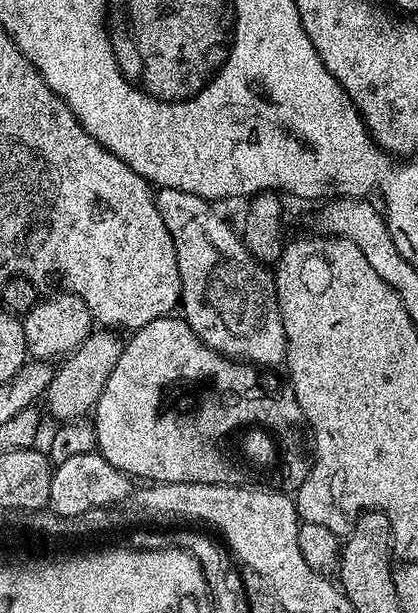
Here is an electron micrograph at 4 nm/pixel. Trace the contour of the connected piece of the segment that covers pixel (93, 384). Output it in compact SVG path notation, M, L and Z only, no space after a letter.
M97 328L88 334L87 339L67 359L59 362L60 369L58 365L53 372L46 394L48 409L57 417L57 422L78 421L87 418L95 410L106 387L106 379L110 379L110 371L114 371L114 363L118 363L122 348L121 338L118 339L115 335L117 336L115 332L107 328Z

